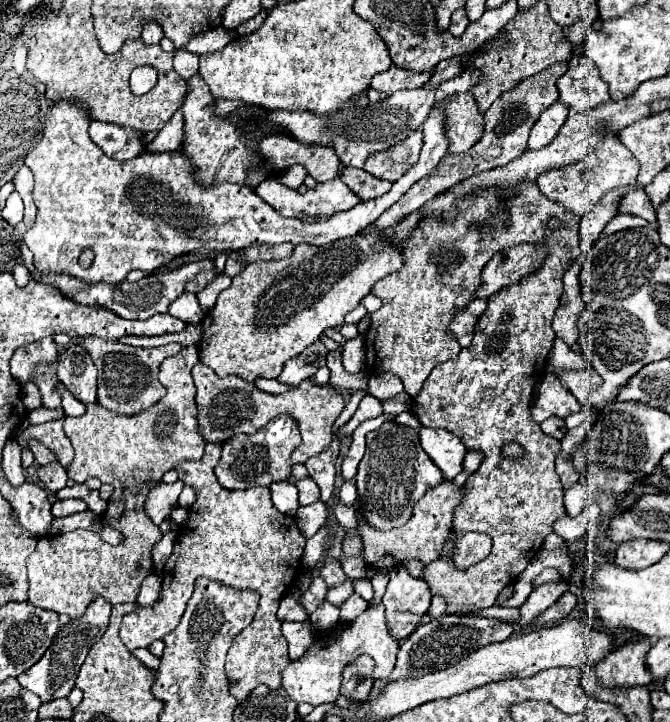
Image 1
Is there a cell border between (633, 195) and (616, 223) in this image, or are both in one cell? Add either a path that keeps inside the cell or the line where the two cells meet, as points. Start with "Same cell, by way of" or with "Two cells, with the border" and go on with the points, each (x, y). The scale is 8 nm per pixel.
Two cells, with the border (618, 213), (628, 213), (635, 214), (636, 216), (641, 216), (650, 223), (650, 226)

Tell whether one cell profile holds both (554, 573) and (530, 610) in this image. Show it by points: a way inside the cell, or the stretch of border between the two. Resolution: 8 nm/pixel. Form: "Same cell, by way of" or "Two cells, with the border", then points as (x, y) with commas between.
Two cells, with the border (535, 587), (541, 586), (542, 584), (551, 581), (565, 580)

